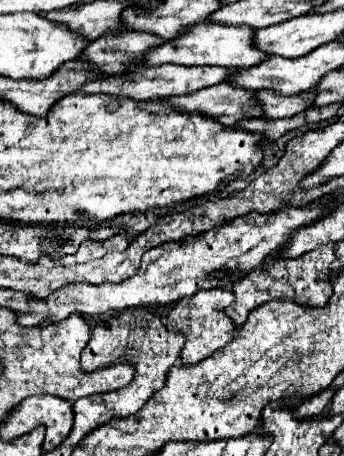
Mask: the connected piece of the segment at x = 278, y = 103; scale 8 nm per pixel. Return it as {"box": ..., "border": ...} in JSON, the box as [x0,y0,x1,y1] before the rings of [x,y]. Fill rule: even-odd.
{"box":[257,91,315,119],"border":[[[257,91],[257,99],[265,111],[265,117],[279,119],[279,117],[293,117],[311,107],[315,101],[315,91],[307,91],[301,95],[279,95],[275,91]]]}

